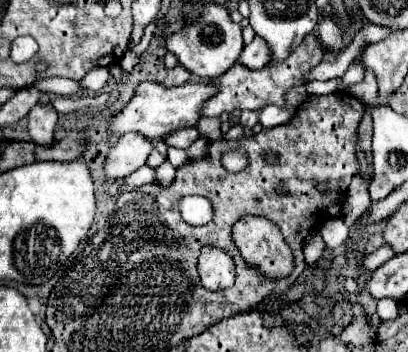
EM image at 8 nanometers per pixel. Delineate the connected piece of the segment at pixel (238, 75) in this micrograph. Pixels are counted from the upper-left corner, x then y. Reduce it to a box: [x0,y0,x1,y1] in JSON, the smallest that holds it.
[200,34,322,116]

